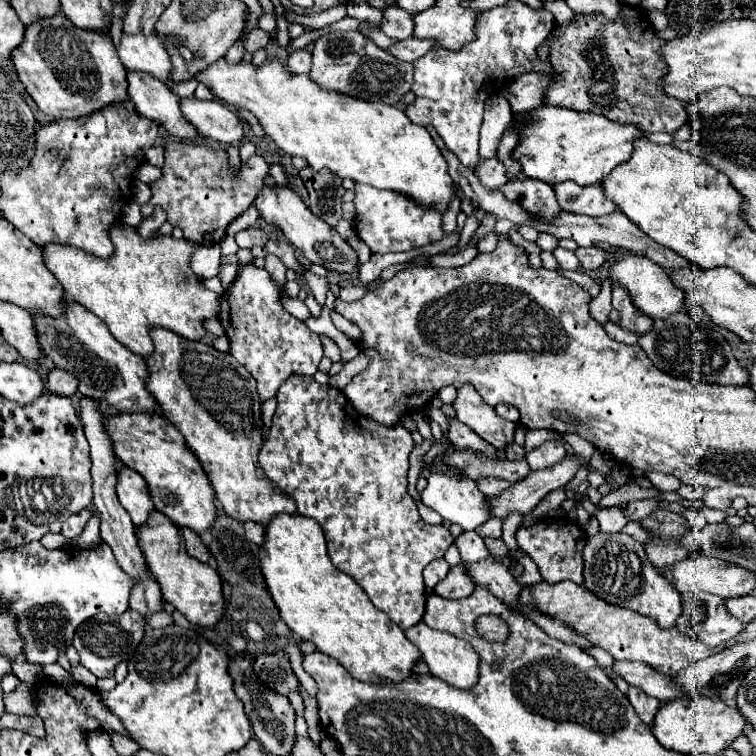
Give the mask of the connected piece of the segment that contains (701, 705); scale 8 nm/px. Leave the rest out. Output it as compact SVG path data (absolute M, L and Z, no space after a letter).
M708 697L676 699L660 705L654 717L654 737L662 747L678 753L720 753L744 731L744 717L740 711L724 701L712 701Z

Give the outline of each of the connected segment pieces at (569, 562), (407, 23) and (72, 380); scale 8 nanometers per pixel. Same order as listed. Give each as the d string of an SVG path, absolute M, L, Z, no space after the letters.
M546 519L538 521L532 527L520 527L516 531L520 549L524 549L532 557L546 583L558 583L564 579L570 579L578 585L584 583L582 577L582 549L586 543L584 537L586 537L584 529L568 519Z
M392 5L384 11L382 31L394 39L408 39L412 37L412 21L414 15L404 13L404 9L400 9L398 5Z
M54 369L48 373L48 381L46 381L46 389L50 393L60 393L60 395L74 395L78 391L78 381L72 373L64 371L64 369Z

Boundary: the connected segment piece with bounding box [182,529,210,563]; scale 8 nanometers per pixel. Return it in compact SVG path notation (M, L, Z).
M182 529L182 533L184 533L184 541L186 541L188 553L190 553L192 557L196 557L198 561L206 563L206 561L210 559L210 553L208 553L208 549L204 547L202 539L200 539L196 533L192 533L192 529Z

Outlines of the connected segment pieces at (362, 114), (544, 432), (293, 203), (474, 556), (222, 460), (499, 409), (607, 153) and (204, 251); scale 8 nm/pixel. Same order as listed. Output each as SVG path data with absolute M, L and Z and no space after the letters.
M220 57L216 63L208 65L208 69L196 73L194 77L228 107L250 111L262 125L264 133L284 153L304 157L308 165L316 171L330 169L344 179L348 177L356 183L368 183L378 189L392 189L414 197L420 205L430 205L446 211L452 199L452 177L446 173L448 165L440 155L440 149L432 141L430 133L422 125L408 121L404 111L384 103L368 103L356 97L344 97L342 93L332 93L332 89L320 89L316 83L310 81L308 73L294 75L276 57L266 59L262 67L254 67L250 61L244 59L230 65L224 57Z
M530 429L528 433L526 433L526 451L530 451L530 449L536 449L538 445L542 445L544 441L550 441L550 439L560 439L558 437L558 433L554 433L554 431L548 431L548 429Z
M264 187L254 205L258 207L262 219L270 225L276 225L284 231L284 235L288 237L288 241L298 247L302 251L302 255L316 265L326 267L328 271L336 271L336 273L352 273L358 269L358 253L348 245L346 239L342 239L334 227L330 227L328 223L320 221L298 197L298 193L294 193L288 187Z
M464 531L460 537L456 537L456 547L458 547L464 563L484 561L490 555L482 537L478 533L470 533L470 531Z
M160 327L152 329L152 339L156 343L156 349L146 359L150 371L146 389L156 397L164 415L178 427L188 447L204 465L204 471L212 481L216 499L220 501L222 509L230 517L236 517L236 521L240 523L254 521L260 525L268 525L280 513L296 515L296 501L288 497L288 493L280 491L258 465L258 453L264 445L264 423L262 403L256 391L256 379L244 367L240 367L230 353L220 353L210 343L186 341L176 333Z
M496 405L496 413L498 413L502 419L512 421L512 423L518 423L518 419L520 419L518 409L512 407L512 405Z
M542 105L530 113L520 131L520 145L514 149L514 159L522 165L522 173L550 185L574 181L578 185L596 185L608 173L632 157L634 141L644 137L634 125L616 125L608 117L576 113L572 109Z
M202 245L200 253L192 255L192 269L198 277L208 279L220 273L220 247L218 245Z

